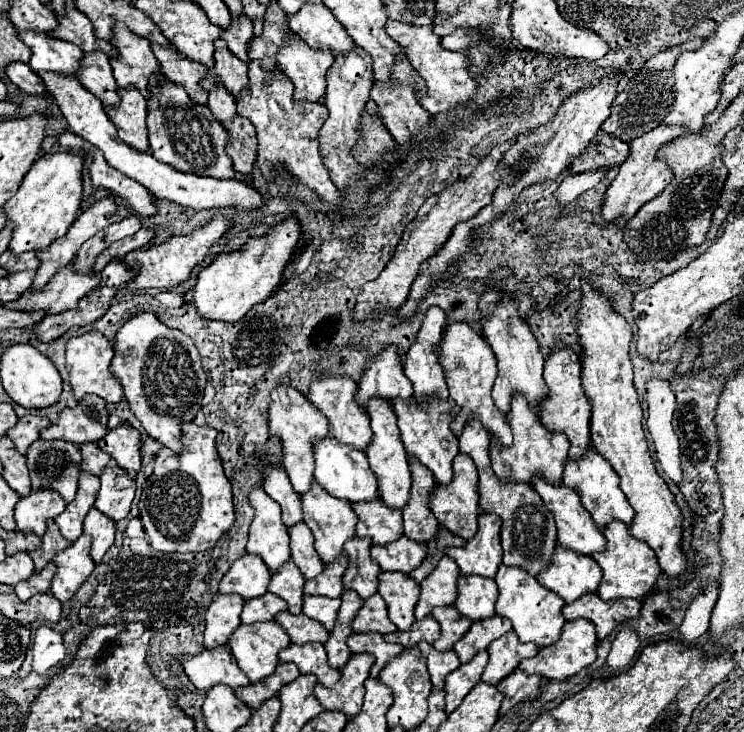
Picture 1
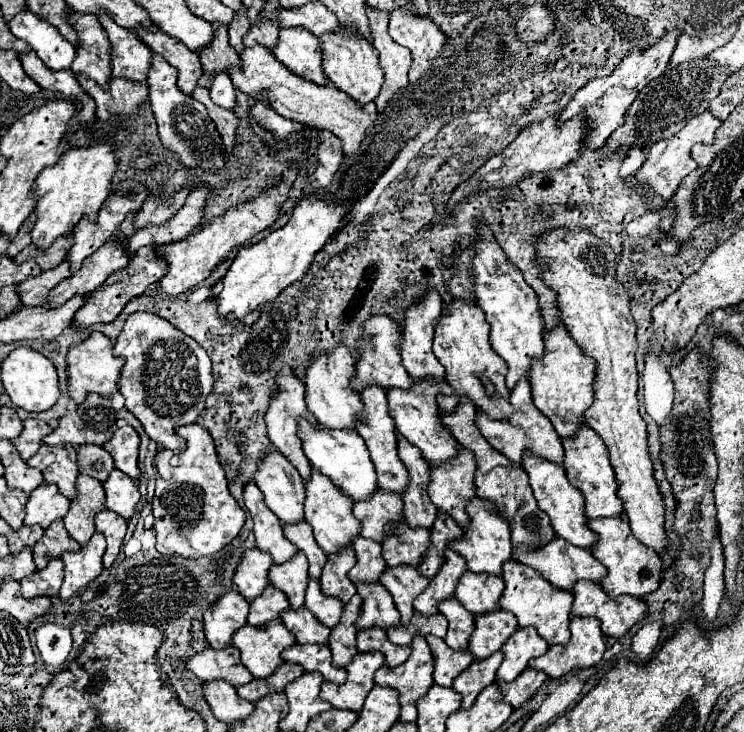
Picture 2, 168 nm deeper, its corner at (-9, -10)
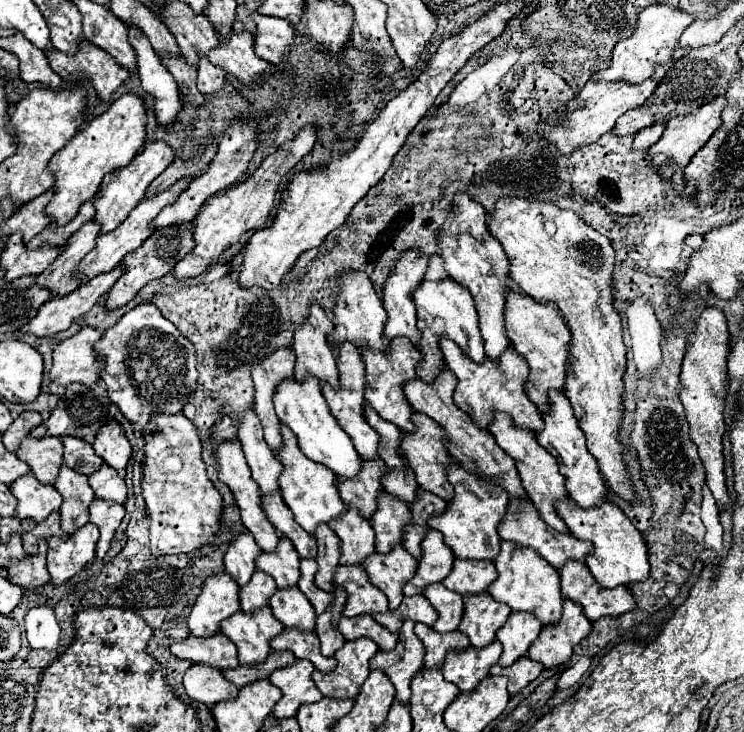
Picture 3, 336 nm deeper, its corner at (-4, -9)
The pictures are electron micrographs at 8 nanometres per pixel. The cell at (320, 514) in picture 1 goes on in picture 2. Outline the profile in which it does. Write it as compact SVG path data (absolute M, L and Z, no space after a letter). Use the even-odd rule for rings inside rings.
M313 470L311 482L307 484L305 522L311 524L315 540L325 554L335 554L335 552L347 548L361 534L361 524L353 516L353 500L349 496L341 494L341 490L331 480L327 480L327 476L319 474L317 470Z

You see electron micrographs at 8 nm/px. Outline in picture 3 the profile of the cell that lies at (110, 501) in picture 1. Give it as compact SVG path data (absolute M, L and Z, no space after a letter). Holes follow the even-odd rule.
M106 463L94 475L90 475L90 487L94 489L98 499L116 501L120 505L126 503L126 483L124 483L124 477L116 469L106 465Z

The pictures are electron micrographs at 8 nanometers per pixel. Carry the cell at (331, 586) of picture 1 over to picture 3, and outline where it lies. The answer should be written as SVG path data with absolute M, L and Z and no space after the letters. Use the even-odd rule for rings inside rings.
M322 523L322 527L318 527L318 531L314 533L316 541L318 541L318 573L316 573L316 585L322 591L332 593L332 579L334 579L334 569L338 567L338 559L340 559L340 539L336 537L336 533Z

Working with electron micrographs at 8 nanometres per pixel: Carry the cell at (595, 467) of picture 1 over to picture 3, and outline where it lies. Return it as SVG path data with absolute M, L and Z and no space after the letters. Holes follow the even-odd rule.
M548 391L548 405L550 405L550 409L542 413L544 429L536 433L536 441L548 453L552 453L558 459L560 473L566 479L564 485L566 485L568 497L572 501L576 501L584 509L606 501L606 483L602 479L602 473L598 469L596 459L586 449L586 437L584 437L582 429L576 423L576 417L574 417L574 411L570 407L570 401L566 399L566 395L562 391Z

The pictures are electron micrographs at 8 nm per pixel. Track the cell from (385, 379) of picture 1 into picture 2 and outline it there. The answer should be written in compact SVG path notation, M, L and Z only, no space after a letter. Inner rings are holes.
M373 316L369 320L365 320L363 324L363 338L361 340L361 358L355 364L355 378L351 380L351 384L355 384L357 392L363 392L363 388L367 386L381 386L385 390L389 388L411 388L413 380L409 378L407 370L401 364L401 352L399 352L399 342L401 342L401 330L399 326L389 318L389 316Z

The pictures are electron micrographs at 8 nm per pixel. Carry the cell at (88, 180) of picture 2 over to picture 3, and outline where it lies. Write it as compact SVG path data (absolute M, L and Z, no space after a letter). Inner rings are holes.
M126 93L116 99L110 109L96 119L92 119L86 129L78 131L64 149L60 149L52 161L50 171L56 177L54 197L46 207L52 223L66 225L72 217L76 217L82 203L92 199L102 185L106 173L112 173L118 167L126 167L142 149L146 141L146 107L144 99L138 95Z

